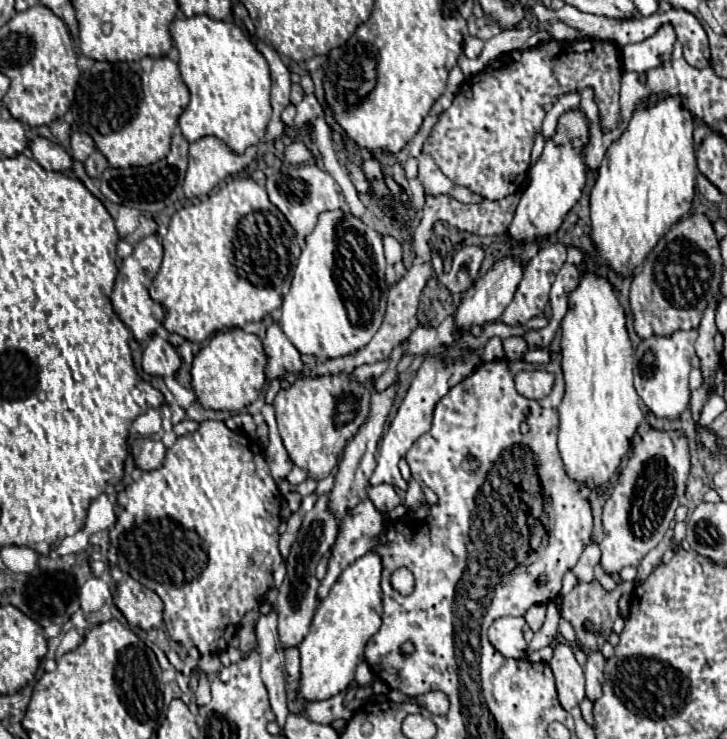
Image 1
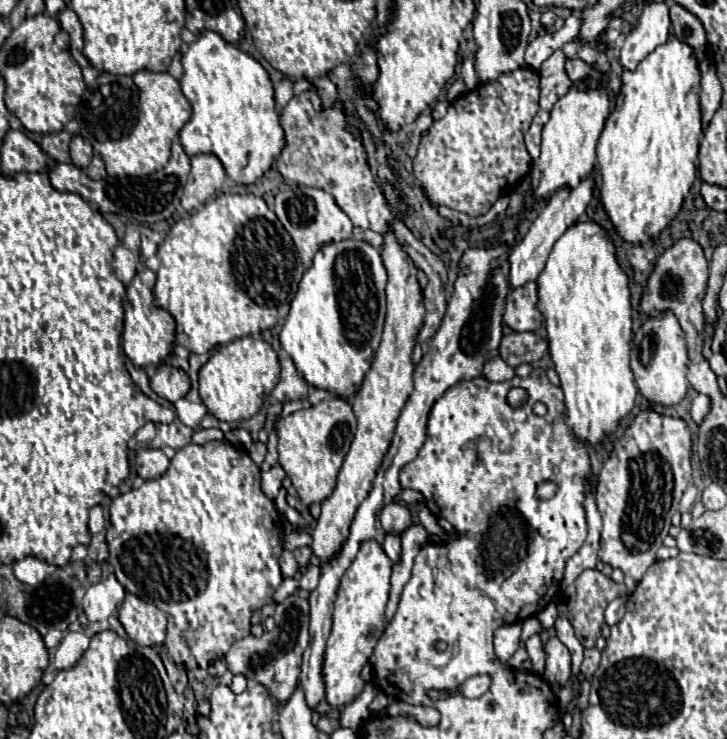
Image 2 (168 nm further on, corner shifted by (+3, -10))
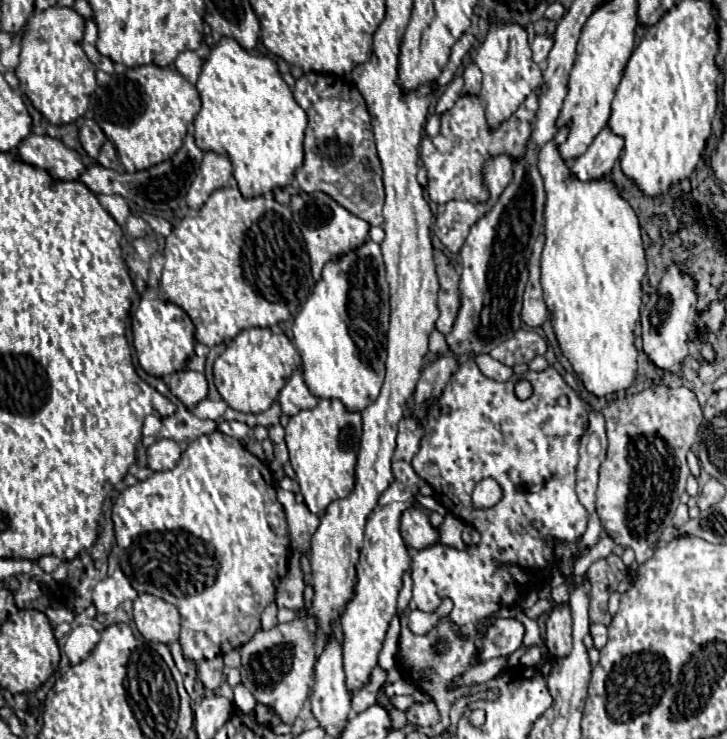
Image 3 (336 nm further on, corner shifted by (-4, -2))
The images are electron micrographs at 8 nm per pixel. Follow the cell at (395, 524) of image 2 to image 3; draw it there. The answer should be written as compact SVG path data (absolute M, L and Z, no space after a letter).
M410 508L402 514L400 530L402 530L404 542L414 550L428 548L432 544L438 544L440 540L438 530L430 524L428 516L420 508Z

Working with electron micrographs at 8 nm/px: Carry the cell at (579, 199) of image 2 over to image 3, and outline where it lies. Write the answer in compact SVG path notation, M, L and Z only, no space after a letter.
M604 126L604 130L594 138L588 150L570 162L570 168L574 176L580 180L600 178L612 170L614 162L620 158L622 148L624 148L624 138L612 134L612 130Z

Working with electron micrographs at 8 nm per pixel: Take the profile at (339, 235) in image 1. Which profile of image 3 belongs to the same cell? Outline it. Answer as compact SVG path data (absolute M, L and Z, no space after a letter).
M368 240L358 250L352 250L342 258L328 262L322 270L322 278L314 288L314 294L296 314L292 328L294 344L304 362L304 382L308 390L316 398L340 400L348 412L362 412L372 402L372 380L374 380L374 400L376 400L380 394L380 386L384 382L388 320L390 320L388 282L384 276L382 252L376 242Z

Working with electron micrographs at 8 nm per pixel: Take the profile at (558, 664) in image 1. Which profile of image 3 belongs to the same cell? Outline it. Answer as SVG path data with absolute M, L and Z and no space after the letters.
M556 604L546 622L546 646L552 658L568 656L572 650L572 618L568 604Z

